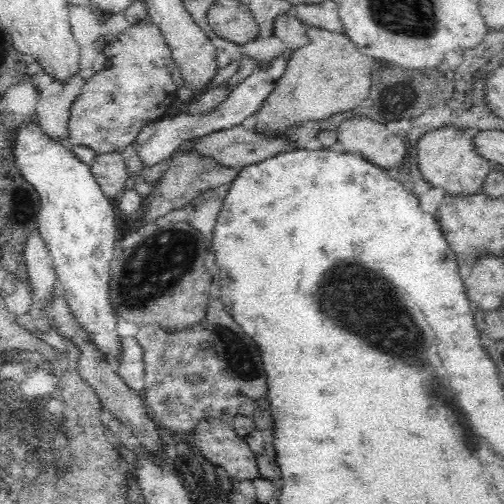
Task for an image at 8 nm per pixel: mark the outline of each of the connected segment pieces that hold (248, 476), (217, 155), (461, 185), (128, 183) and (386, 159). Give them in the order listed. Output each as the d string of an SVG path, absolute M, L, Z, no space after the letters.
M216 417L200 420L193 429L195 433L195 446L199 448L201 454L205 456L212 464L222 466L230 479L238 481L254 480L261 478L257 455L249 447L245 437L240 436L231 423L219 421Z
M238 125L229 129L224 129L218 132L213 132L207 134L203 137L198 137L190 144L187 144L186 151L192 149L196 153L210 157L214 159L218 165L224 165L227 167L233 167L235 165L241 165L242 167L260 162L265 158L276 156L278 153L283 153L286 150L295 148L295 143L291 140L284 139L282 137L268 137L262 133L256 133L253 131L248 131Z
M456 127L431 130L418 141L417 159L424 180L452 196L468 196L481 192L490 170L490 161L474 151L473 138L461 136Z
M121 152L96 155L90 164L90 170L108 201L118 199L125 189L134 188L134 179L128 178Z
M356 116L337 127L338 141L345 152L356 152L368 162L391 172L397 171L406 156L407 141L390 134L386 125L374 122L368 116Z

